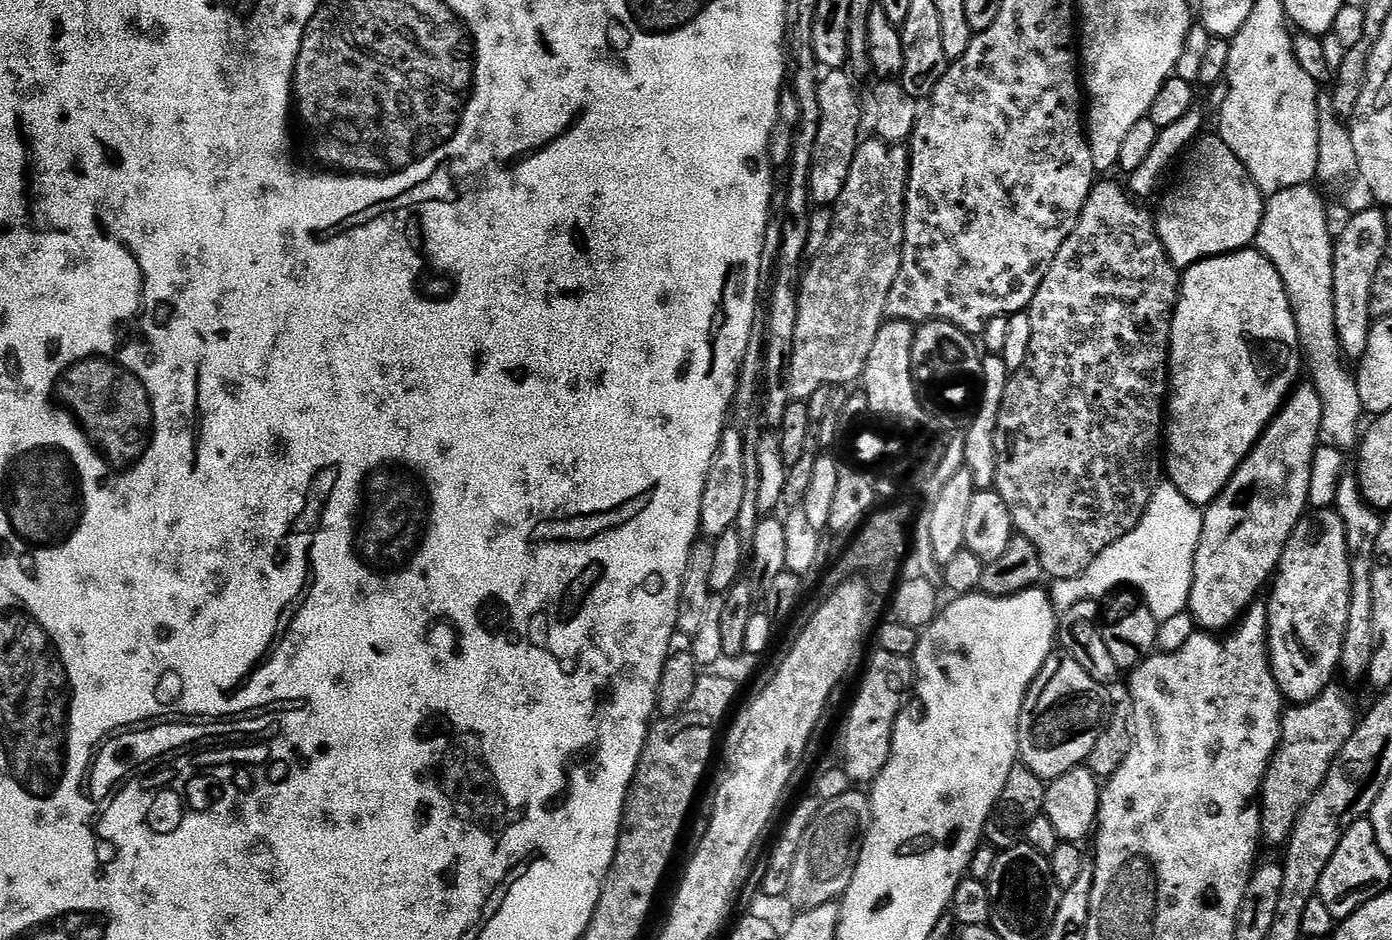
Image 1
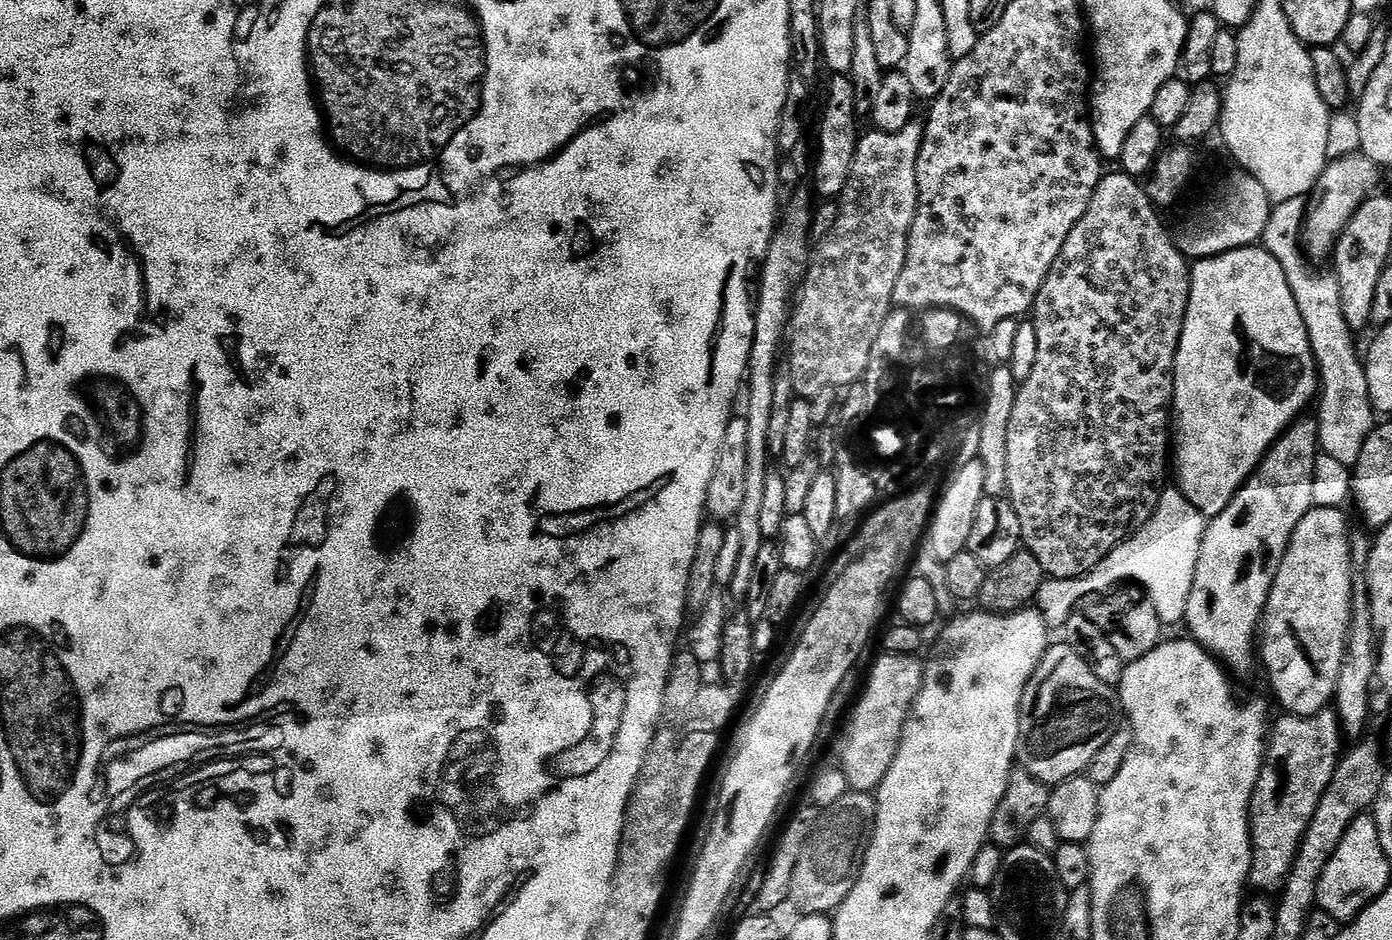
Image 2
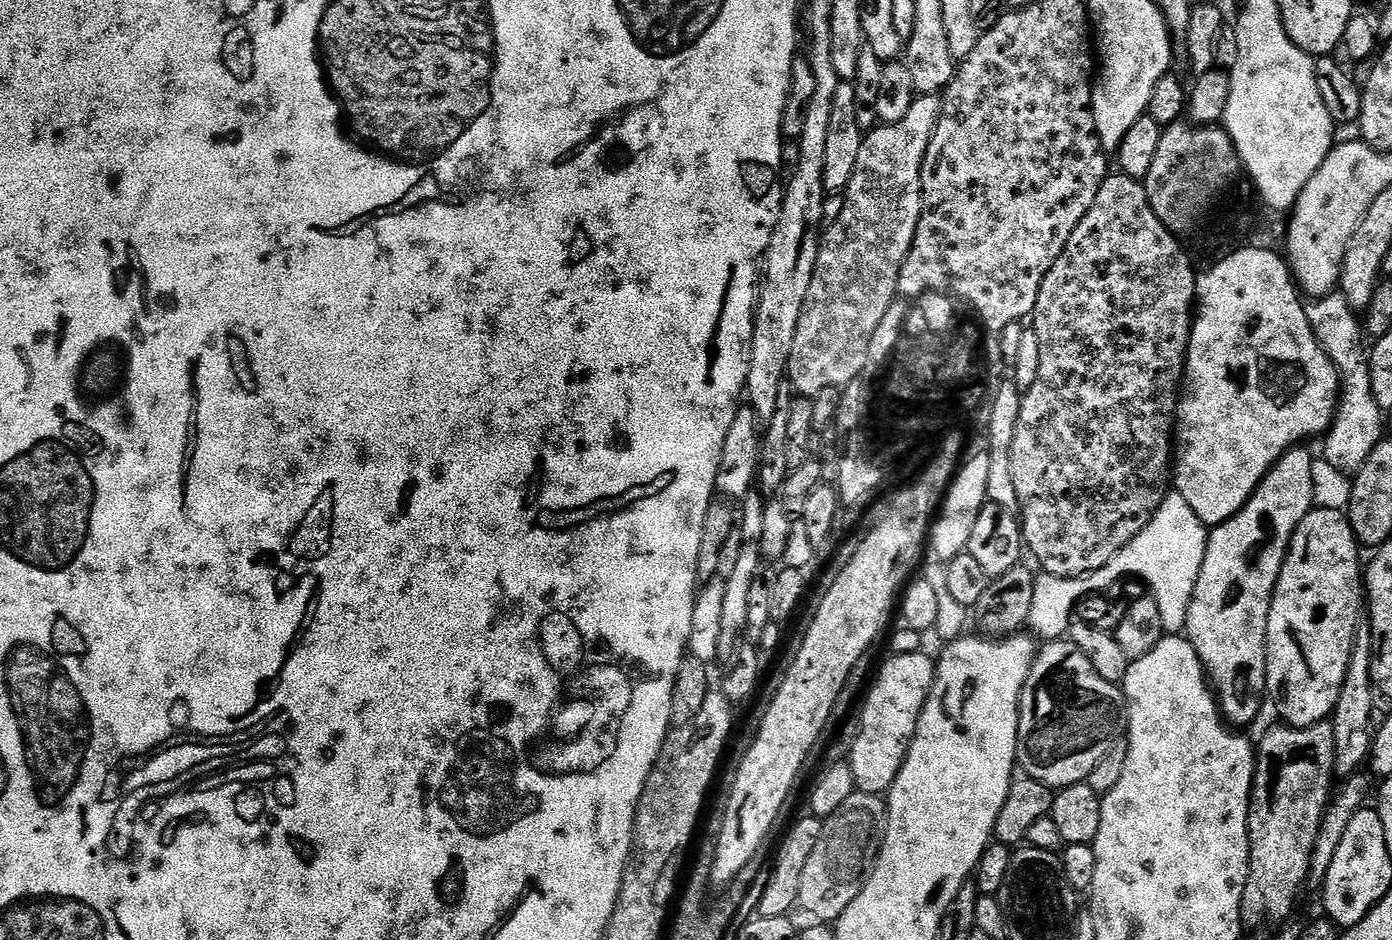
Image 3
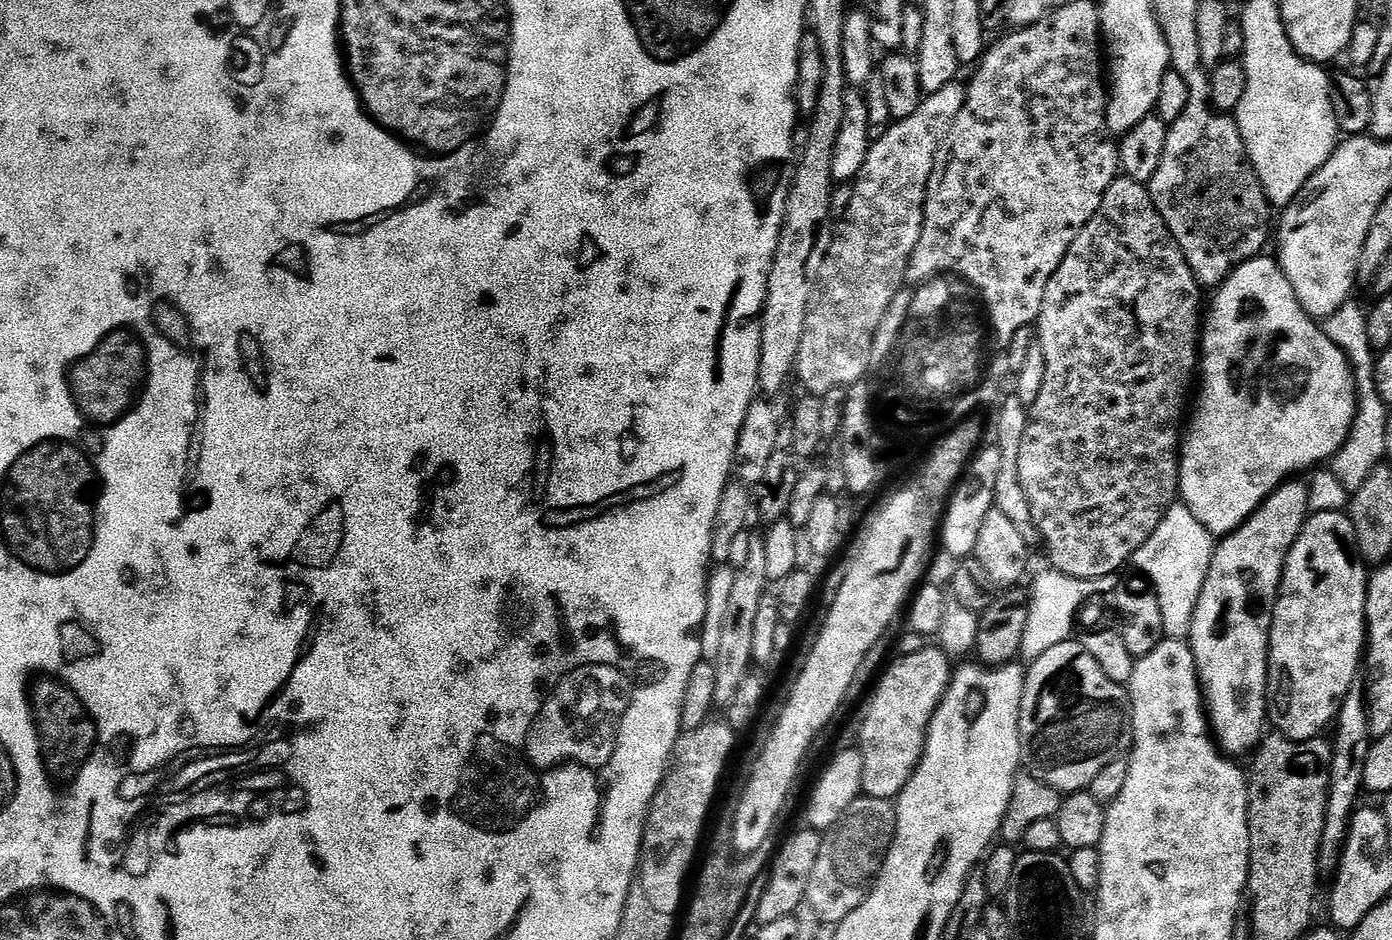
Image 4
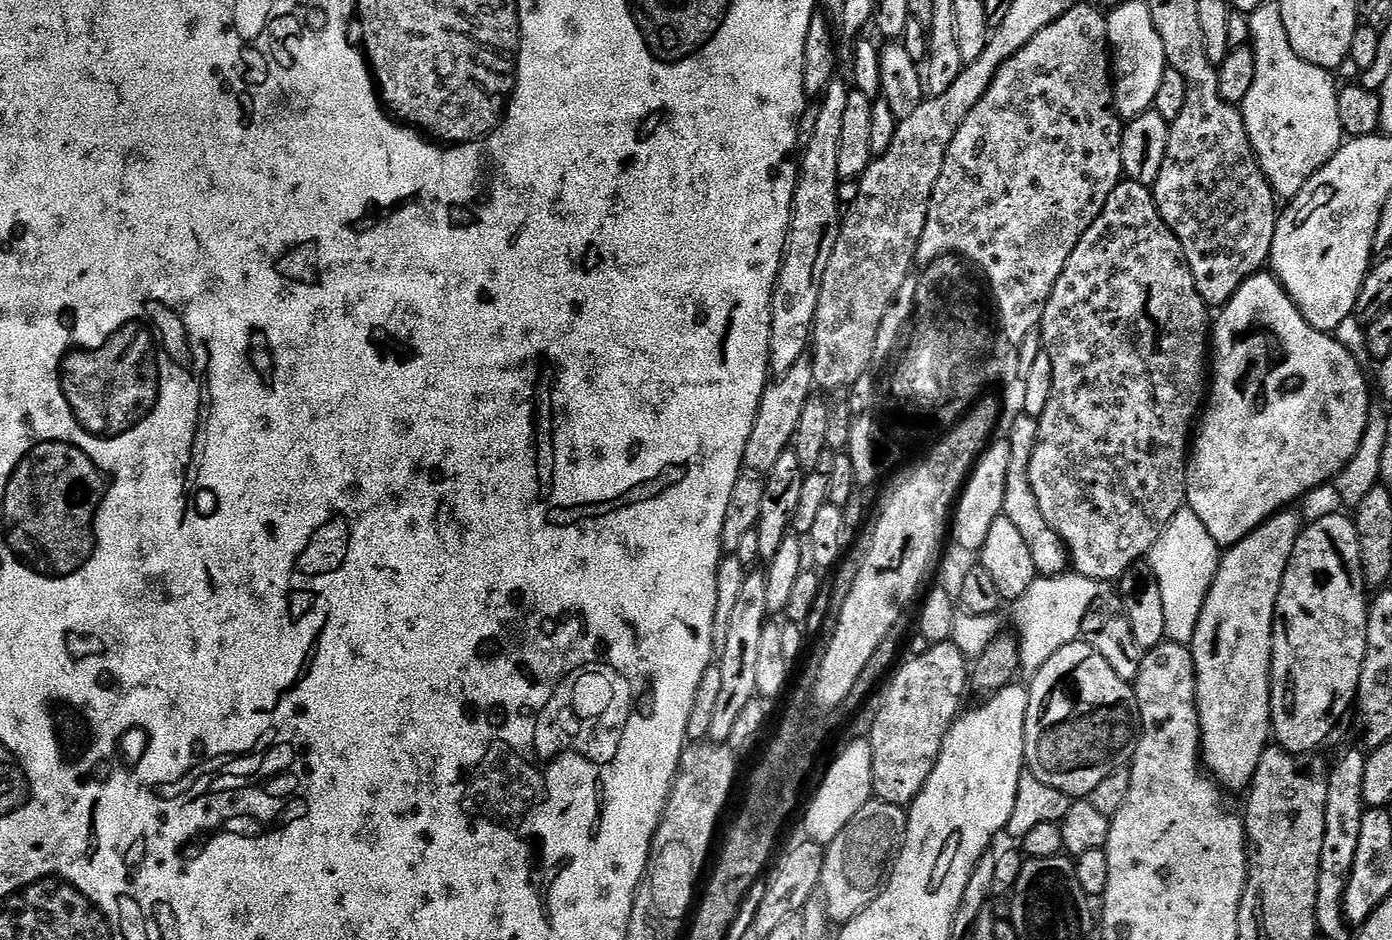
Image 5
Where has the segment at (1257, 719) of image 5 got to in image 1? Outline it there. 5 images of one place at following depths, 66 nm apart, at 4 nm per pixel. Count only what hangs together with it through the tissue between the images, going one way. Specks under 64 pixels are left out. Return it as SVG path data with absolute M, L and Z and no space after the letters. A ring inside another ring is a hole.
M1304 383L1293 391L1285 400L1284 407L1268 423L1259 442L1252 447L1252 453L1242 461L1228 485L1224 487L1223 494L1203 509L1204 529L1194 558L1194 574L1187 611L1190 616L1192 612L1201 629L1213 634L1231 629L1244 613L1253 607L1255 600L1252 599L1259 594L1264 583L1267 585L1273 579L1274 573L1279 569L1284 548L1309 507L1310 466L1314 462L1316 449L1321 445L1322 398L1311 383Z

